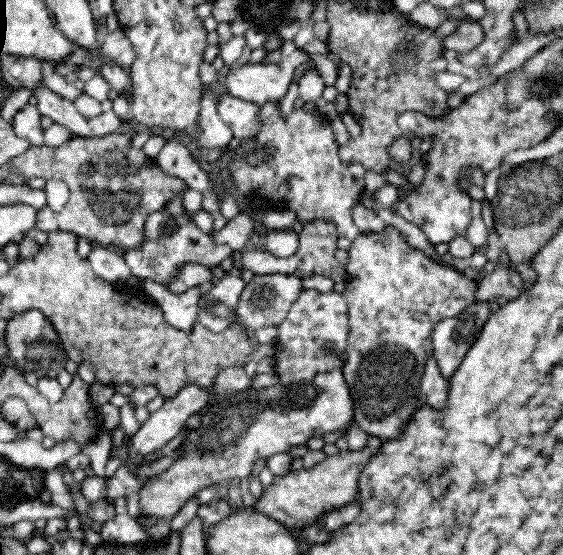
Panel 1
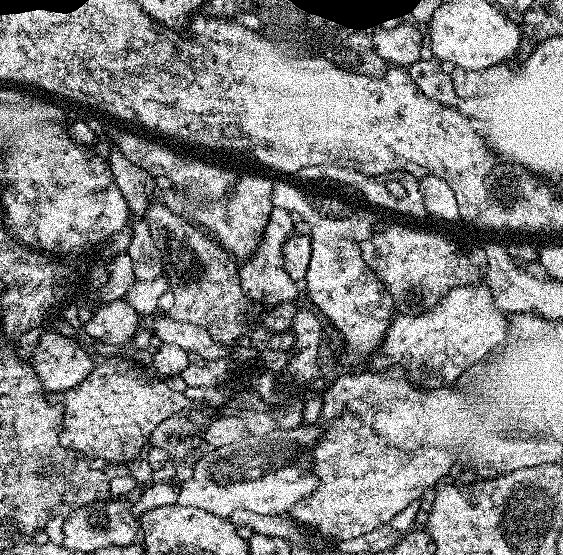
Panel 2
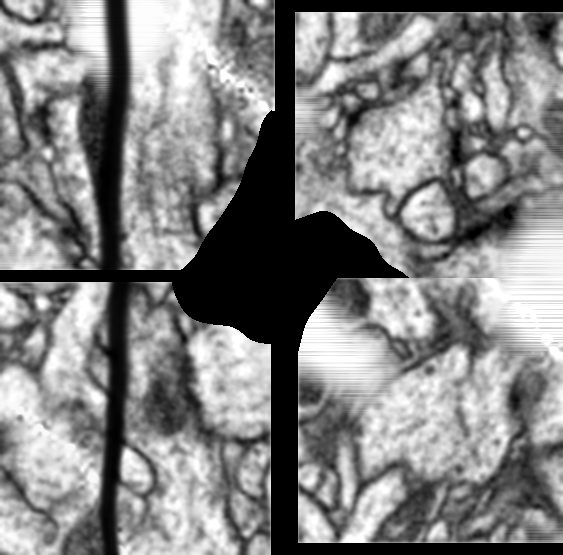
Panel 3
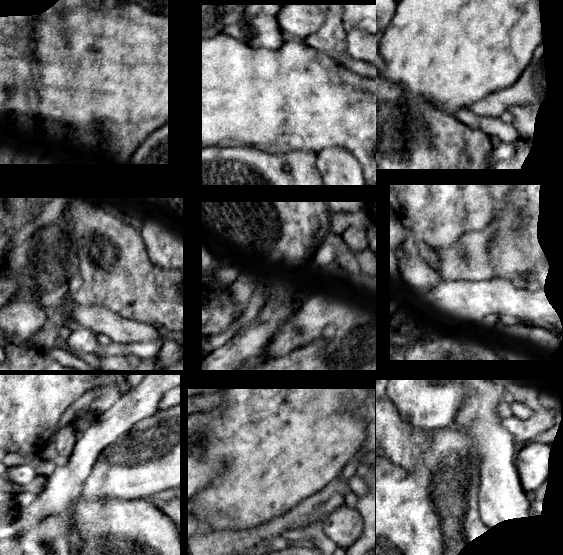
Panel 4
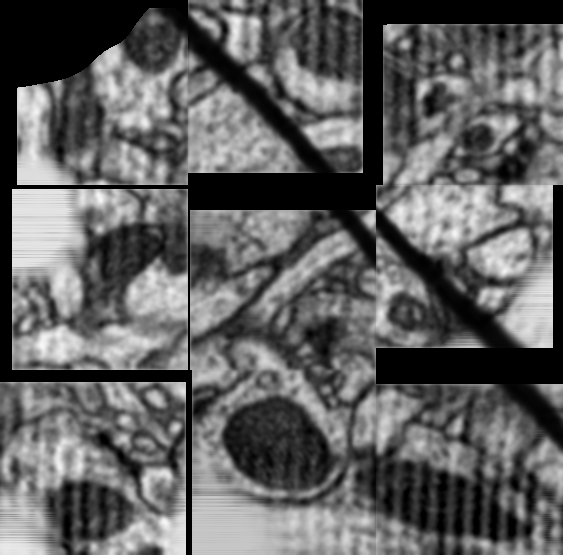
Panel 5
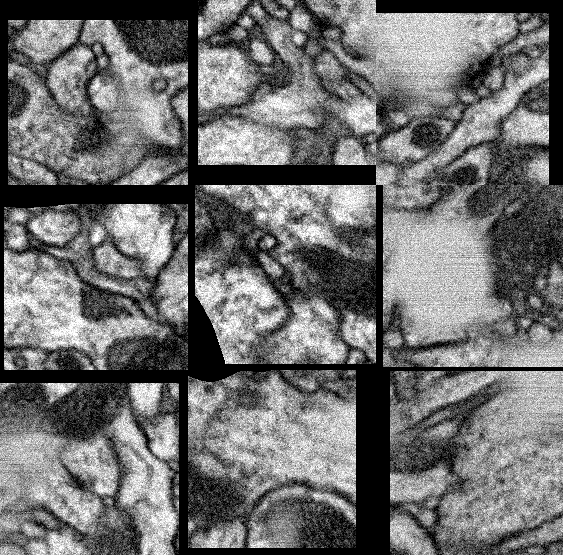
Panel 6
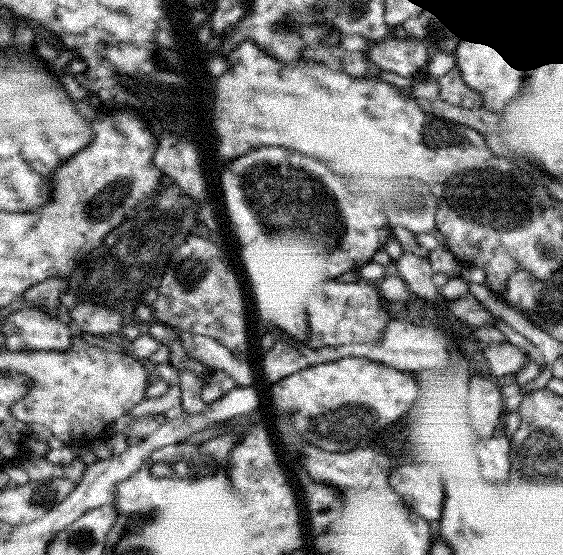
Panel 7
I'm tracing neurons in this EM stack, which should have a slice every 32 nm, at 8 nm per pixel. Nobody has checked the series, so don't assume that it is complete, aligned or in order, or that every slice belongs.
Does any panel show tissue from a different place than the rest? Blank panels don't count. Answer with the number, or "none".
1

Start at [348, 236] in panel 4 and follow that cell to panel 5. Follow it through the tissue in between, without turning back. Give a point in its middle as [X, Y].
[141, 441]

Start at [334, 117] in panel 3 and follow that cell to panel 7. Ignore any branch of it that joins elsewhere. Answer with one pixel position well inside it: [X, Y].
[58, 458]

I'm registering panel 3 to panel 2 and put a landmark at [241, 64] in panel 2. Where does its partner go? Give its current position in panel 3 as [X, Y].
[181, 119]

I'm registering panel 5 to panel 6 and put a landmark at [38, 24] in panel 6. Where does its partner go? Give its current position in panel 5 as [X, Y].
[393, 430]

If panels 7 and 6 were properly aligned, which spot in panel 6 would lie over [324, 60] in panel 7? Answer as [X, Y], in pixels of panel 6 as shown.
[341, 393]

